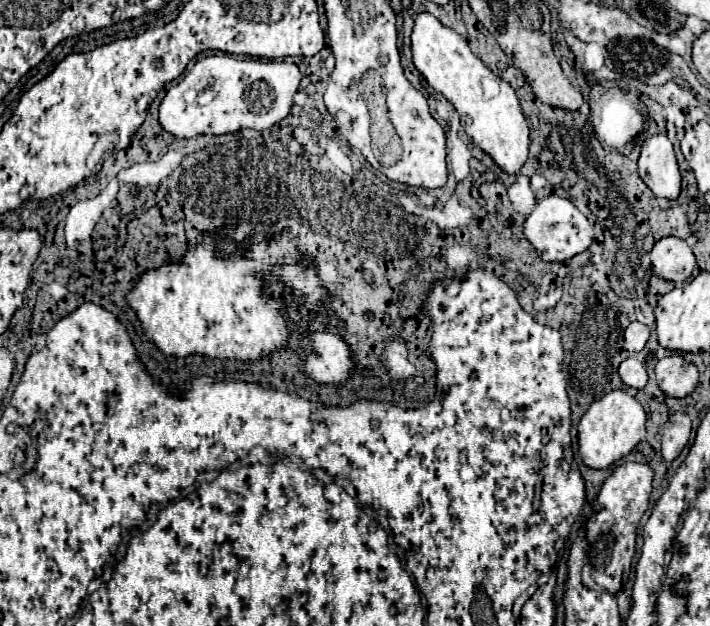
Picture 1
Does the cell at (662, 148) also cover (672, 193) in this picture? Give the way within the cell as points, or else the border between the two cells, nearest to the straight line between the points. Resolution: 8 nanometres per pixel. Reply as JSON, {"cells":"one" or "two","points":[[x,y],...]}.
{"cells":"one","points":[[663,171]]}

